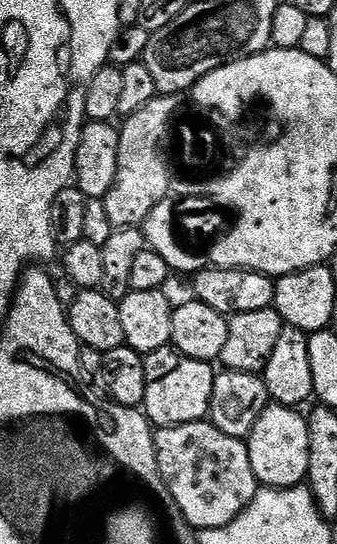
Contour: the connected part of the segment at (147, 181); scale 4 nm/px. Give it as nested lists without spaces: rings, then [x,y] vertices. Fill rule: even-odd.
[[[160,94],[146,108],[138,108],[134,116],[123,119],[119,127],[118,176],[114,176],[114,188],[103,198],[113,230],[143,227],[146,216],[154,212],[159,202],[169,197],[173,171],[167,170],[161,159],[162,146],[166,134],[167,117],[175,109],[172,94]]]

